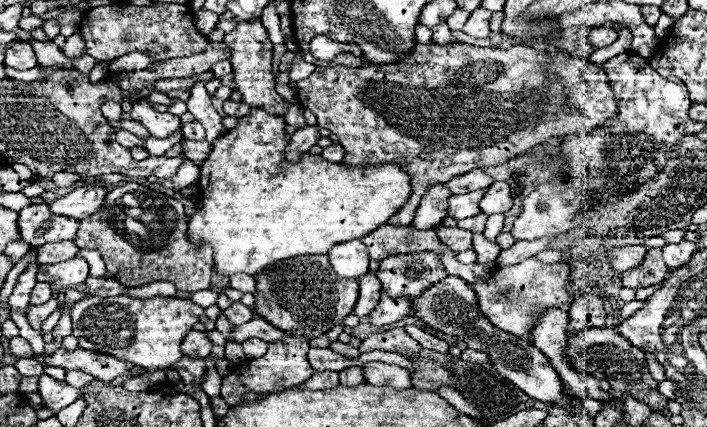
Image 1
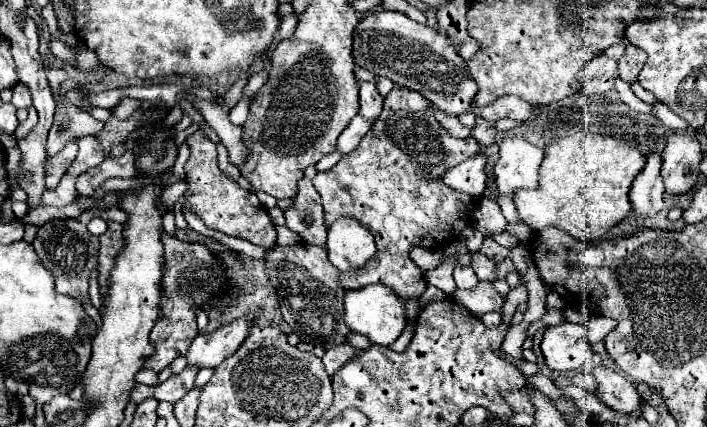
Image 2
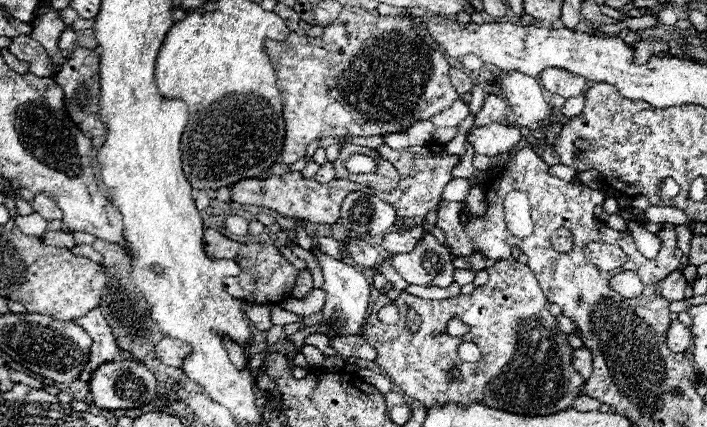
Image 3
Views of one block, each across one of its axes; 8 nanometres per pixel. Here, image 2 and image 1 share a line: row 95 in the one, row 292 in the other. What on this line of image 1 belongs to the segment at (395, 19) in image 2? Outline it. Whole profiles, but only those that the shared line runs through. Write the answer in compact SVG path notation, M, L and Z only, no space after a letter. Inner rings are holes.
M446 276L438 284L432 284L428 290L424 290L420 296L410 298L412 314L416 320L422 320L434 330L440 330L444 334L456 336L458 340L464 340L470 350L482 350L488 354L492 364L498 368L502 378L506 378L510 384L514 384L524 394L548 402L558 404L562 408L570 408L570 400L562 390L562 382L552 368L550 360L528 340L522 340L514 334L508 334L504 330L498 330L496 326L490 326L490 322L484 318L484 314L478 310L478 298L476 292L470 288L470 284L462 282L462 278L450 278Z

